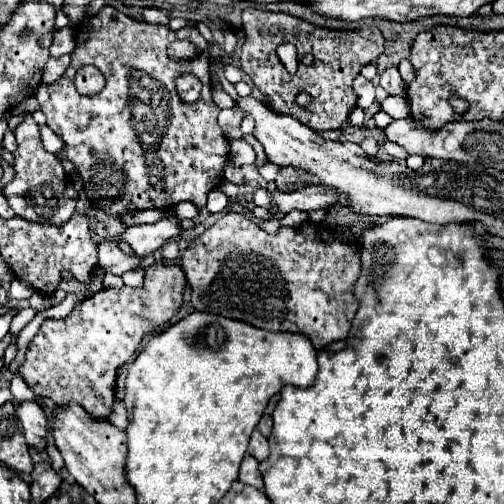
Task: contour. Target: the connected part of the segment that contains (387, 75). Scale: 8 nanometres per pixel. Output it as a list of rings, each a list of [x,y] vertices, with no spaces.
[[[390,66],[380,74],[380,86],[388,94],[406,94],[406,82],[400,78],[400,72],[396,66]]]

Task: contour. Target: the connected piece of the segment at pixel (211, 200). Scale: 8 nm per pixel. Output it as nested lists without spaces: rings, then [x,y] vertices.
[[[220,188],[212,189],[212,194],[208,194],[208,204],[206,208],[210,210],[211,213],[222,212],[224,208],[228,205],[229,198],[220,190]]]

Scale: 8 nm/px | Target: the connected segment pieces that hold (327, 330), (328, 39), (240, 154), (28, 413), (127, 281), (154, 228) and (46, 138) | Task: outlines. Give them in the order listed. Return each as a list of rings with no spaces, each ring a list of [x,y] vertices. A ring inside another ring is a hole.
[[[228,212],[190,242],[180,266],[184,266],[186,280],[192,286],[192,306],[196,310],[242,320],[270,332],[302,332],[318,350],[330,342],[344,340],[358,310],[352,294],[352,286],[360,274],[358,242],[344,240],[336,228],[324,222],[306,220],[298,228],[282,226],[276,234],[268,234],[242,214]]]
[[[246,8],[242,12],[242,22],[246,30],[246,42],[242,46],[240,68],[252,78],[260,92],[266,94],[266,104],[276,112],[294,116],[314,132],[342,128],[356,108],[352,80],[358,76],[364,64],[376,62],[384,52],[382,32],[376,26],[362,30],[328,30],[286,12],[268,12],[258,8]],[[284,42],[296,46],[298,58],[312,54],[316,58],[314,64],[304,68],[304,64],[298,62],[298,72],[290,74],[276,54],[276,48]],[[298,92],[308,92],[312,96],[308,108],[296,104],[294,98]]]
[[[244,140],[230,141],[229,161],[232,165],[241,167],[251,165],[256,160],[256,153],[251,145]]]
[[[20,402],[16,406],[16,414],[18,414],[18,420],[22,422],[28,446],[44,450],[46,448],[46,416],[40,404]]]
[[[132,270],[125,272],[121,275],[121,278],[125,285],[130,287],[141,287],[144,280],[145,270]]]
[[[160,218],[154,224],[138,224],[124,230],[118,240],[126,240],[138,256],[146,256],[162,248],[168,240],[182,232],[178,218]]]
[[[42,126],[40,128],[40,134],[42,134],[42,144],[48,152],[52,154],[60,154],[60,148],[64,146],[64,142],[60,142],[60,138],[48,128],[48,126]]]

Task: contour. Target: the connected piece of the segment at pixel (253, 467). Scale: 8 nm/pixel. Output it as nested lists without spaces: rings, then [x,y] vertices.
[[[246,454],[244,460],[242,460],[238,480],[244,482],[244,484],[248,484],[248,486],[260,488],[260,490],[264,488],[264,482],[262,482],[262,476],[260,476],[260,470],[258,470],[258,460],[252,458],[250,454]]]

